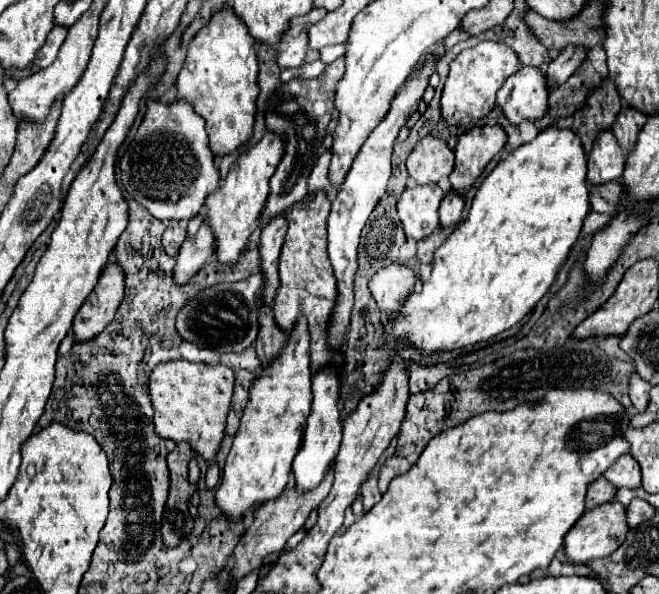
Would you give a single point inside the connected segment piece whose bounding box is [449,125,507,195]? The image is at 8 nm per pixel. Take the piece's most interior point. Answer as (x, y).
(477, 147)

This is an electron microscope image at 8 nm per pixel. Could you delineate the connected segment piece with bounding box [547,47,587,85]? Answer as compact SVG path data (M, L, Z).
M569 47L569 51L561 51L557 59L553 59L547 67L547 79L551 83L565 83L575 69L583 63L587 57L587 51L581 51L581 47Z

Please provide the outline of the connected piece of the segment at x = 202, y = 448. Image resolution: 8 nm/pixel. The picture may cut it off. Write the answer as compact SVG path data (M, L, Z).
M185 359L157 365L149 379L149 395L155 409L155 431L163 439L171 439L175 443L187 441L197 455L211 463L225 437L233 379L233 369L227 365L197 365Z

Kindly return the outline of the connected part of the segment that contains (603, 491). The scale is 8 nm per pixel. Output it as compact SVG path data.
M601 477L599 481L591 483L589 497L585 501L585 507L587 509L593 509L593 507L599 507L603 503L611 503L615 499L615 493L617 493L617 487L611 485L605 477Z

